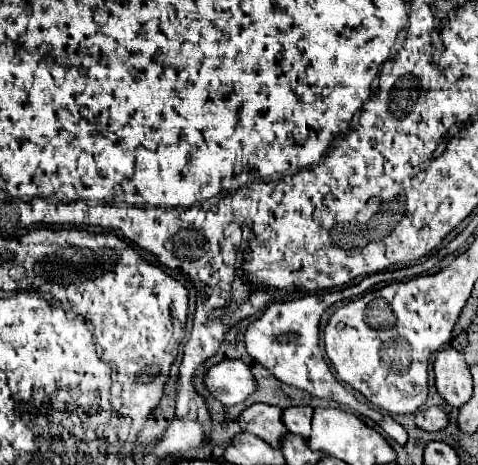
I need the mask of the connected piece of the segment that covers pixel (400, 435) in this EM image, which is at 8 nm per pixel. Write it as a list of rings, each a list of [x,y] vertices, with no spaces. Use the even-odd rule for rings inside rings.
[[[383,415],[383,419],[381,419],[381,423],[379,423],[379,427],[391,437],[391,439],[395,439],[399,445],[405,445],[407,443],[407,431],[403,429],[403,425],[399,425],[391,415]]]

